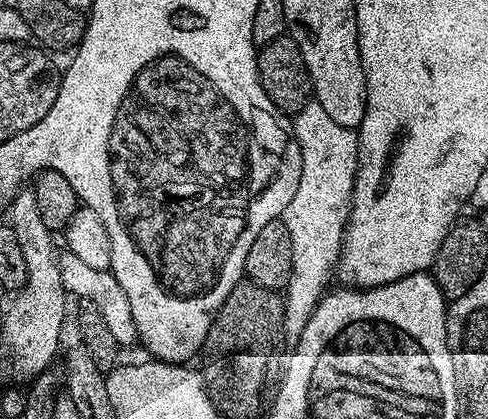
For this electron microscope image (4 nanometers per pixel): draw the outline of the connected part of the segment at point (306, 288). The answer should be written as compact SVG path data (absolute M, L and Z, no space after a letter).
M317 101L305 103L298 111L293 112L292 122L294 136L300 145L302 158L302 176L300 185L296 185L296 194L284 209L281 221L288 229L288 237L292 241L292 269L293 275L284 288L284 329L287 340L296 341L304 333L304 325L312 317L319 299L327 290L326 278L331 278L337 268L338 258L342 252L342 240L346 237L346 222L350 216L350 206L354 203L354 178L358 172L358 133L353 127L339 125L332 121Z

